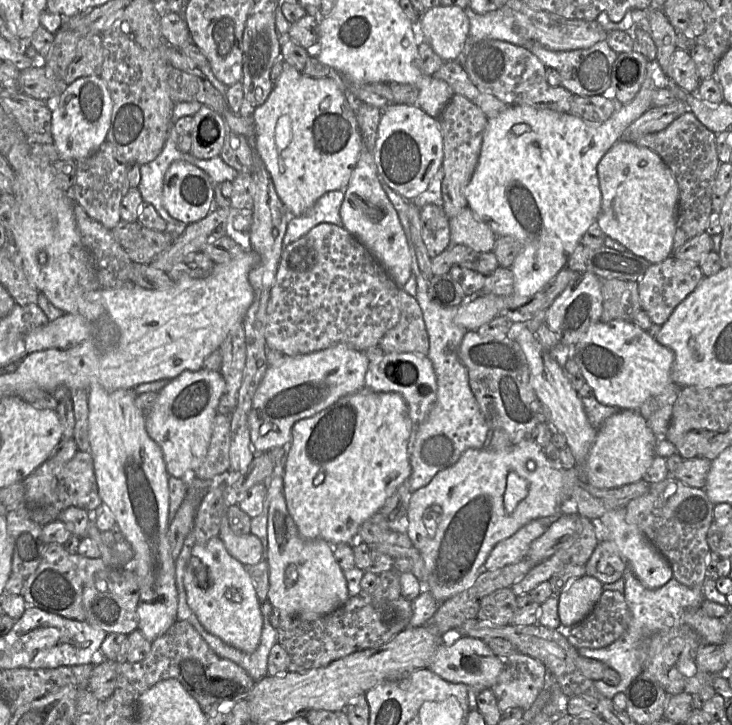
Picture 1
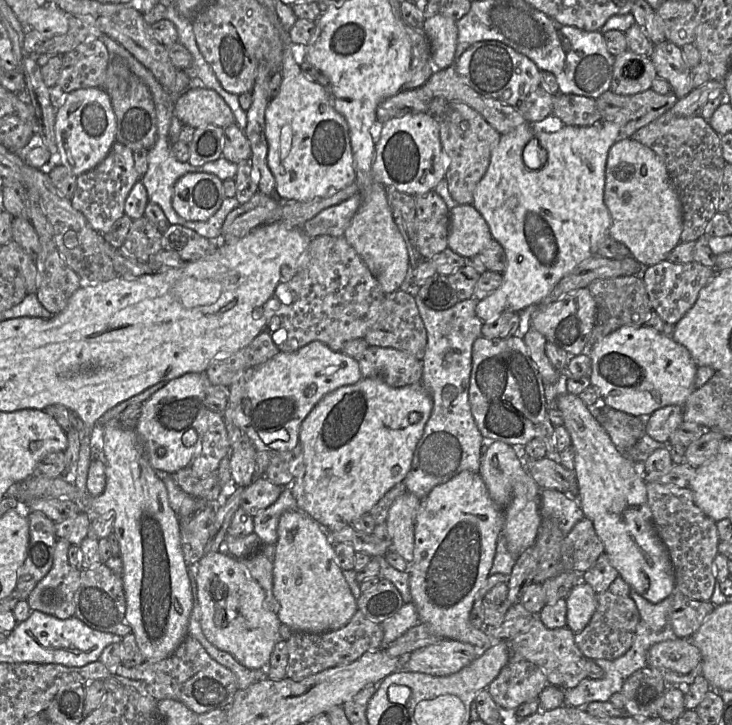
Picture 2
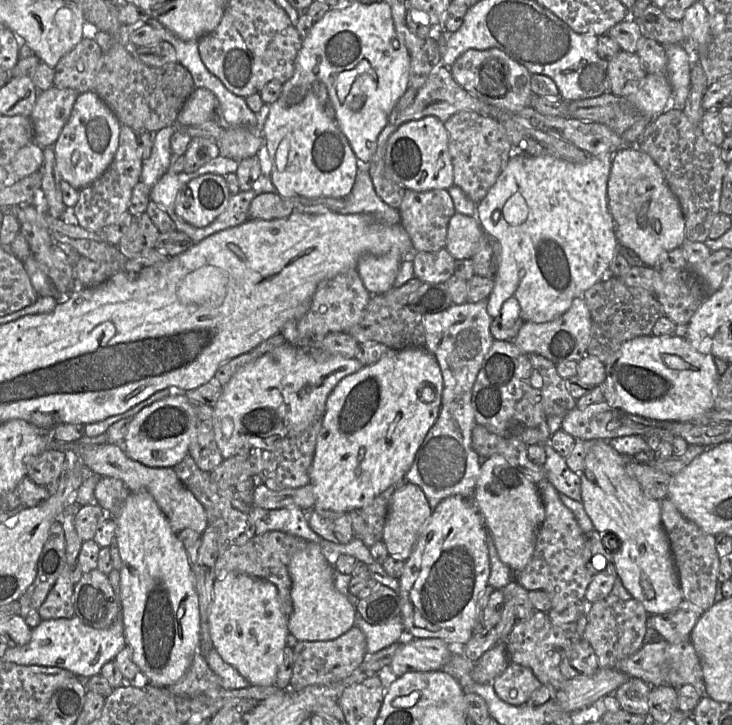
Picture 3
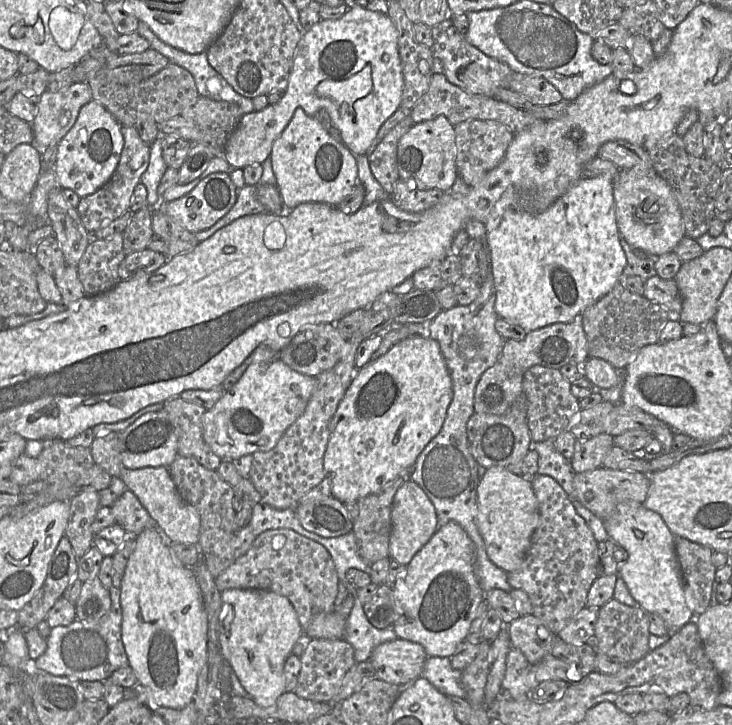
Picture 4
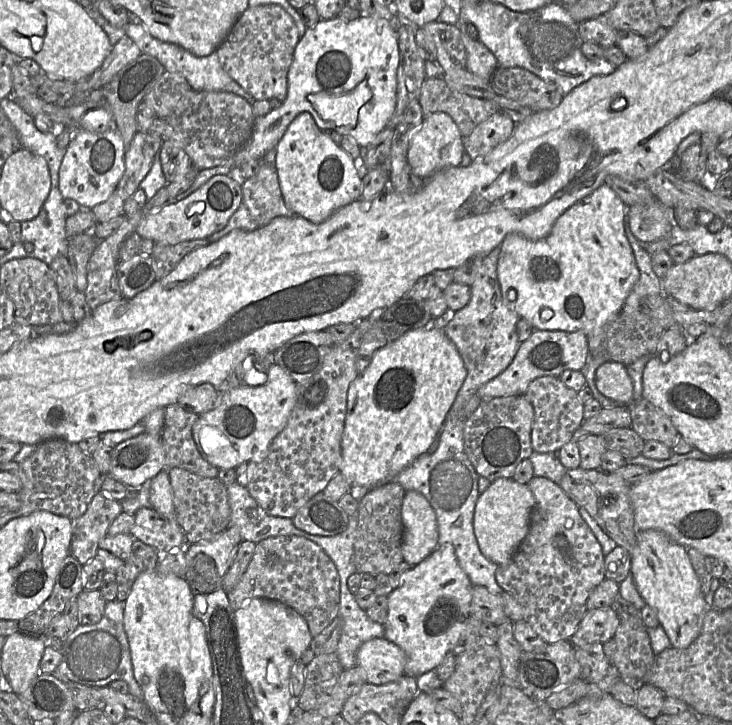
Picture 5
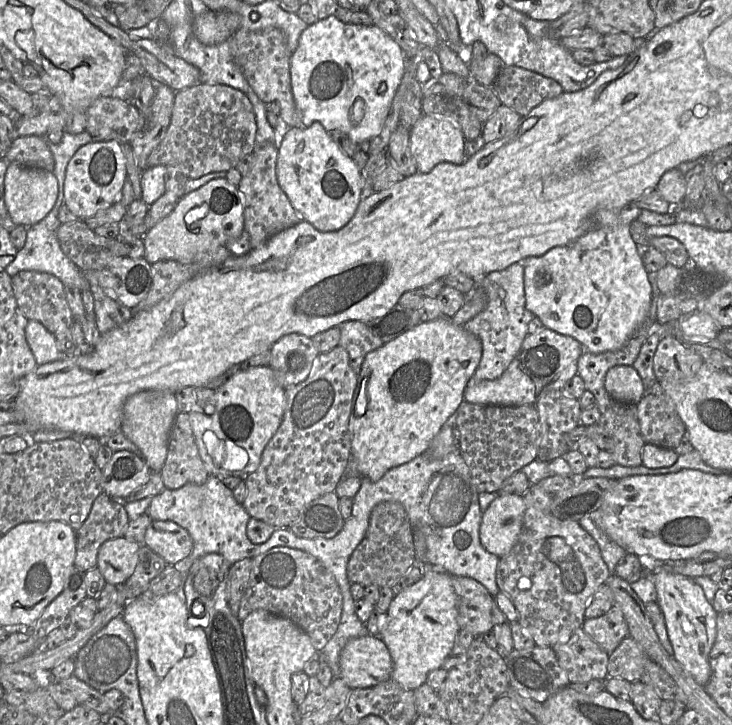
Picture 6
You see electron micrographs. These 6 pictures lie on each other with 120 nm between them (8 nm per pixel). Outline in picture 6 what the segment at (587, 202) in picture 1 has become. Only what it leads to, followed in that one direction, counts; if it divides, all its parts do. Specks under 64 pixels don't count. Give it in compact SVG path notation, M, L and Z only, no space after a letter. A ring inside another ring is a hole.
M629 205L618 213L617 223L614 225L599 225L583 236L563 246L556 246L540 256L530 256L521 261L524 267L524 292L525 306L538 317L543 325L559 334L568 335L582 344L585 351L602 353L618 350L625 345L636 329L647 320L652 303L652 286L649 281L648 271L643 262L643 254L630 233L630 225L638 219L642 209L635 205Z

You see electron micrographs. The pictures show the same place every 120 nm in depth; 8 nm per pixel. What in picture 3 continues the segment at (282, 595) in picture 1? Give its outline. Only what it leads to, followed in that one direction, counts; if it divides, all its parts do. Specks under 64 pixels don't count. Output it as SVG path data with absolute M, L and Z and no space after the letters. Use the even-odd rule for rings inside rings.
M307 541L292 556L288 572L292 582L293 612L288 617L288 631L298 641L334 640L354 626L356 609L335 588L335 571L316 542Z

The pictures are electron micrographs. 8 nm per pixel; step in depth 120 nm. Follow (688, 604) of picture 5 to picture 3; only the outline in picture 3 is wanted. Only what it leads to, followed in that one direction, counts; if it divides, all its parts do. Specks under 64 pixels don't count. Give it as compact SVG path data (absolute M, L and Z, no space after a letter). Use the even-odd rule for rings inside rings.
M591 440L585 456L581 478L581 502L594 529L600 534L614 534L619 539L619 549L612 553L618 577L631 596L639 601L649 615L665 614L676 609L684 600L671 545L661 520L660 501L646 495L639 482L626 470L626 458L607 440Z

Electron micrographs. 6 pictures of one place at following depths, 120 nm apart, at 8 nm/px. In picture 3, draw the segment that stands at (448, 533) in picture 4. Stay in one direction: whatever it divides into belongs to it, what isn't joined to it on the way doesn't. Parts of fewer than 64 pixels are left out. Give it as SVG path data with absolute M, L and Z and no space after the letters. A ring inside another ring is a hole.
M461 496L445 498L433 509L398 578L400 616L405 628L405 637L440 638L452 648L467 644L474 634L478 601L489 584L490 572L487 528L478 508L473 500Z

